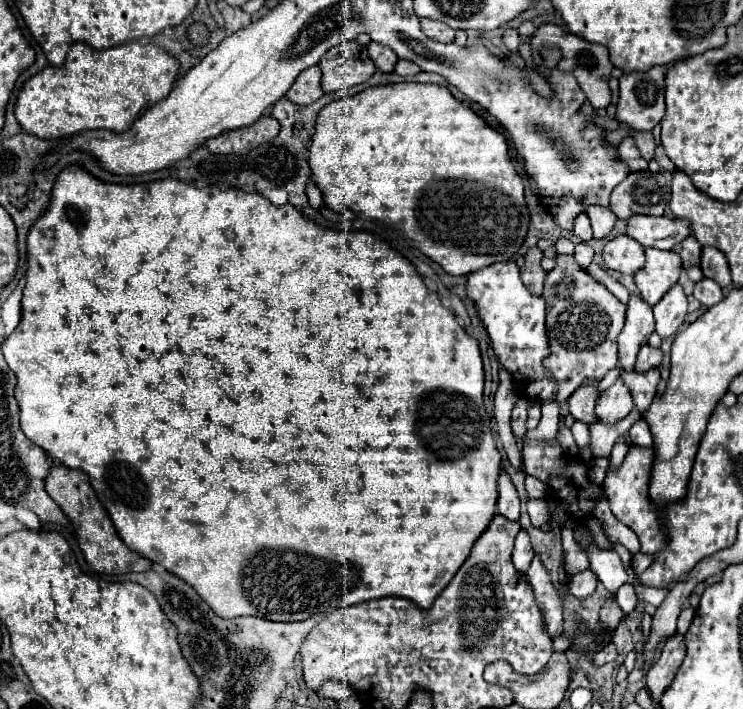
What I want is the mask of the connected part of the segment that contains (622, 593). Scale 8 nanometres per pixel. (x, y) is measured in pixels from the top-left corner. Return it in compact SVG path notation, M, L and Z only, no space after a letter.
M624 583L624 585L616 591L616 603L622 607L624 613L630 615L630 613L634 611L634 607L636 607L636 601L638 601L638 597L636 597L634 587L632 587L630 583Z

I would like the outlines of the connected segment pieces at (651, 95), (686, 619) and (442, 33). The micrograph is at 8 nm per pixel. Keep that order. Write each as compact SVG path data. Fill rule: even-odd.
M652 67L646 73L628 73L620 77L620 99L616 105L616 119L636 131L650 131L664 117L664 71L666 67Z
M691 608L682 609L677 619L677 632L684 635L694 618L695 611Z
M420 19L420 27L422 27L424 35L434 39L434 41L440 41L440 43L452 43L454 41L454 29L450 29L448 25L442 25L442 21Z

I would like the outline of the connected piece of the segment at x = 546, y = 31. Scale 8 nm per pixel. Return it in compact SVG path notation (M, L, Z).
M542 23L536 33L528 39L528 45L532 47L532 51L538 51L538 47L558 47L562 53L562 59L558 61L558 71L564 73L572 73L580 85L580 89L586 93L588 101L594 105L594 109L602 109L610 105L610 87L608 87L608 79L610 79L610 71L612 71L612 63L608 59L608 49L590 41L584 41L568 31L564 31L562 27L554 25L554 23Z

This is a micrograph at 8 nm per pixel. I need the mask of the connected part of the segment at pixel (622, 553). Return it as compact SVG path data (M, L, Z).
M615 543L613 545L613 549L619 554L624 569L626 570L628 576L633 579L634 581L638 582L639 584L641 584L638 580L638 576L635 573L635 571L632 569L631 567L631 560L632 560L632 556L630 555L629 551L626 550L626 548L624 546L622 546L619 543Z

